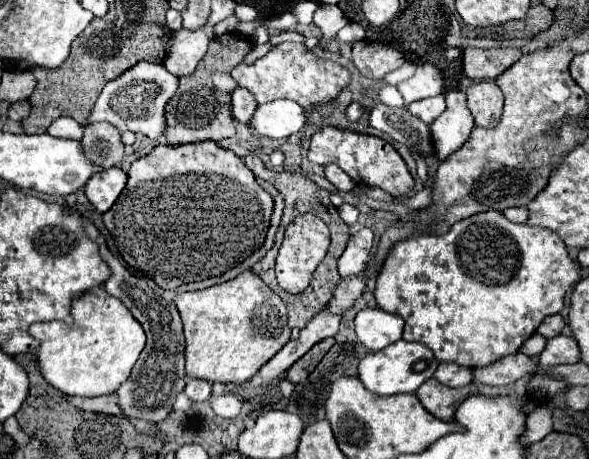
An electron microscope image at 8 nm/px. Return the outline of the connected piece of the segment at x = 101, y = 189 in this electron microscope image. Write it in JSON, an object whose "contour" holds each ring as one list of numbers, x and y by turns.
{"contour":[[108,168,108,170,96,172,84,186,86,198,92,202,92,206,98,212,104,214,124,190,126,180,128,180,128,174,120,168]]}

